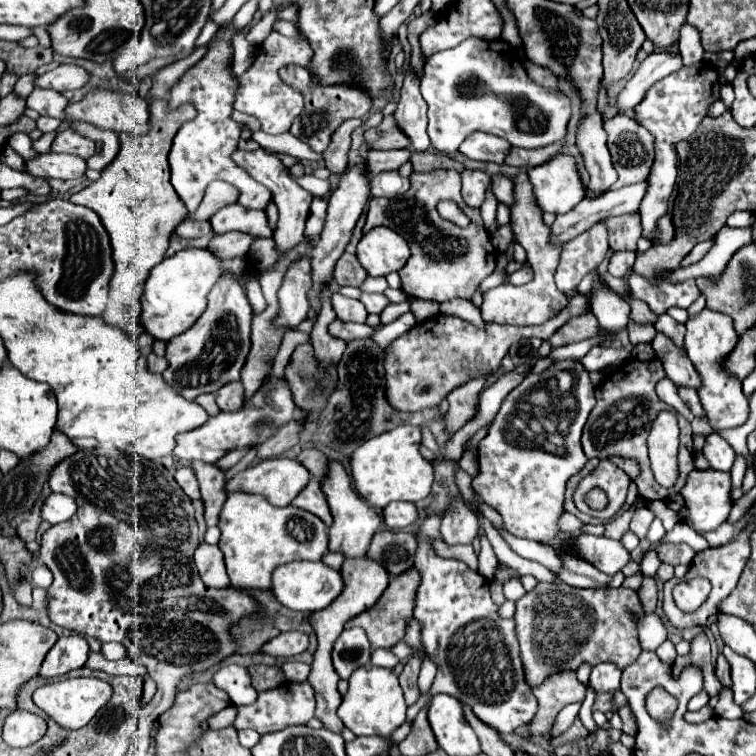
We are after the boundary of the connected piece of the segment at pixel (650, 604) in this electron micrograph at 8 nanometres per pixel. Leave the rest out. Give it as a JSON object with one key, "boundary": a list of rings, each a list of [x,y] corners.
{"boundary":[[[644,577],[642,581],[642,587],[638,589],[638,595],[640,595],[640,601],[644,605],[644,611],[646,613],[652,613],[656,609],[656,581],[652,577]]]}

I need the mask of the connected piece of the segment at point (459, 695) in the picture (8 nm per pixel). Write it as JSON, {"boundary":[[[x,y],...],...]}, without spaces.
{"boundary":[[[430,513],[422,519],[416,533],[418,553],[414,559],[414,565],[422,575],[414,613],[418,613],[418,605],[424,605],[438,635],[438,651],[434,661],[438,665],[438,673],[428,695],[456,695],[456,699],[472,707],[478,719],[506,735],[520,725],[530,723],[538,711],[536,697],[524,681],[514,621],[498,617],[498,607],[490,599],[488,583],[480,573],[470,571],[466,563],[458,559],[444,559],[434,551],[432,543],[440,537],[440,521],[442,517],[438,513]]]}

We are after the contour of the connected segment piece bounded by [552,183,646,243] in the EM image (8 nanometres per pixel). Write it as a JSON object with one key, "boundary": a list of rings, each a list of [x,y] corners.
{"boundary":[[[636,183],[622,187],[618,191],[606,191],[598,199],[582,199],[570,213],[558,215],[552,225],[552,241],[554,243],[566,243],[574,239],[576,235],[584,233],[598,221],[604,221],[612,215],[626,215],[640,207],[640,201],[644,197],[646,183]]]}

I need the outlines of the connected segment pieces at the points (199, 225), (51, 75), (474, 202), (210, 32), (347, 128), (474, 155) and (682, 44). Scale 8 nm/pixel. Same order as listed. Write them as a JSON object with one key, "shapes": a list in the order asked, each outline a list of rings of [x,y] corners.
{"shapes":[[[[182,221],[176,227],[176,235],[184,237],[184,239],[200,237],[200,235],[206,235],[206,233],[212,233],[212,227],[210,227],[208,221]]],[[[58,65],[54,71],[36,77],[34,87],[64,91],[64,89],[80,89],[86,81],[88,81],[88,73],[82,67]]],[[[466,169],[462,173],[462,197],[468,207],[478,209],[484,203],[484,189],[490,183],[490,177],[482,171]]],[[[208,19],[195,42],[195,47],[197,48],[199,46],[208,44],[213,39],[213,36],[216,34],[219,27],[220,26],[217,25],[213,20]]],[[[348,119],[344,121],[332,135],[330,147],[324,151],[324,163],[334,173],[340,175],[348,165],[348,151],[350,151],[350,135],[362,123],[362,119]]],[[[472,133],[458,149],[462,155],[474,161],[486,163],[502,163],[510,153],[510,143],[502,141],[502,137],[494,137],[490,133]]],[[[686,23],[682,25],[678,49],[680,49],[680,55],[684,59],[684,65],[692,65],[692,63],[698,63],[698,61],[704,59],[704,49],[700,45],[700,35],[692,25],[686,25]]]]}

